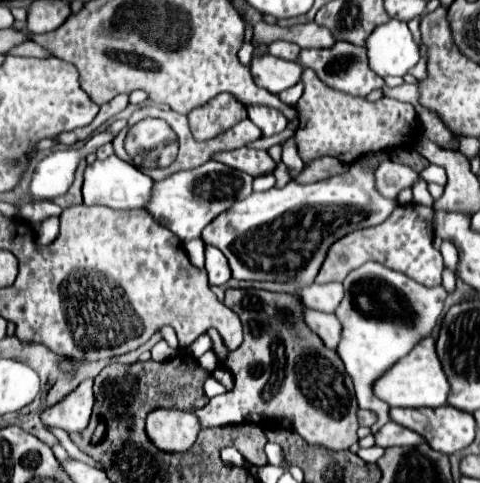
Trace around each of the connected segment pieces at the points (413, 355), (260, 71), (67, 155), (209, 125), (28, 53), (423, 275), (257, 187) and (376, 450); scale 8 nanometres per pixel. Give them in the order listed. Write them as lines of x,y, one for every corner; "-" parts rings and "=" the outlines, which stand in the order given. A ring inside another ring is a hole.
431,337
415,345
415,349
397,365
393,365
373,387
375,395
387,401
391,407
443,407
447,405
449,389
451,385
447,385
447,375
443,373
=
265,53
261,57
253,57
251,73
259,87
277,95
301,81
303,67
297,61
285,61
=
101,131
101,133
95,133
77,149
57,149
49,153
45,159
41,159
33,171
33,179
27,191
31,201
55,199
67,193
67,189
73,183
73,175
79,161
89,153
95,153
103,143
109,143
109,141
113,141
113,137
107,131
=
227,93
213,97
207,105
193,109
189,113
189,125
191,125
193,137
199,141
217,137
219,133
227,131
241,119
247,119
245,105
=
25,41
23,45
15,45
15,49
11,49
7,55
21,55
21,57
49,57
49,53
39,47
39,45
33,45
31,41
=
401,205
397,207
391,217
375,227
351,231
339,241
331,245
327,251
327,257
321,265
319,275
315,277
315,283
331,283
331,281
345,281
345,277
369,263
381,263
389,269
403,271
411,279
427,285
427,287
437,287
441,285
441,273
443,273
443,259
437,249
433,249
433,227
429,223
429,207
423,205
=
269,173
269,175
261,175
261,177
255,177
253,181
253,191
267,191
275,185
275,177
=
373,445
373,447
369,447
369,449
359,449
357,455
359,455
363,461
367,461
367,463
377,463
377,459
379,459
383,453
385,453
383,447

